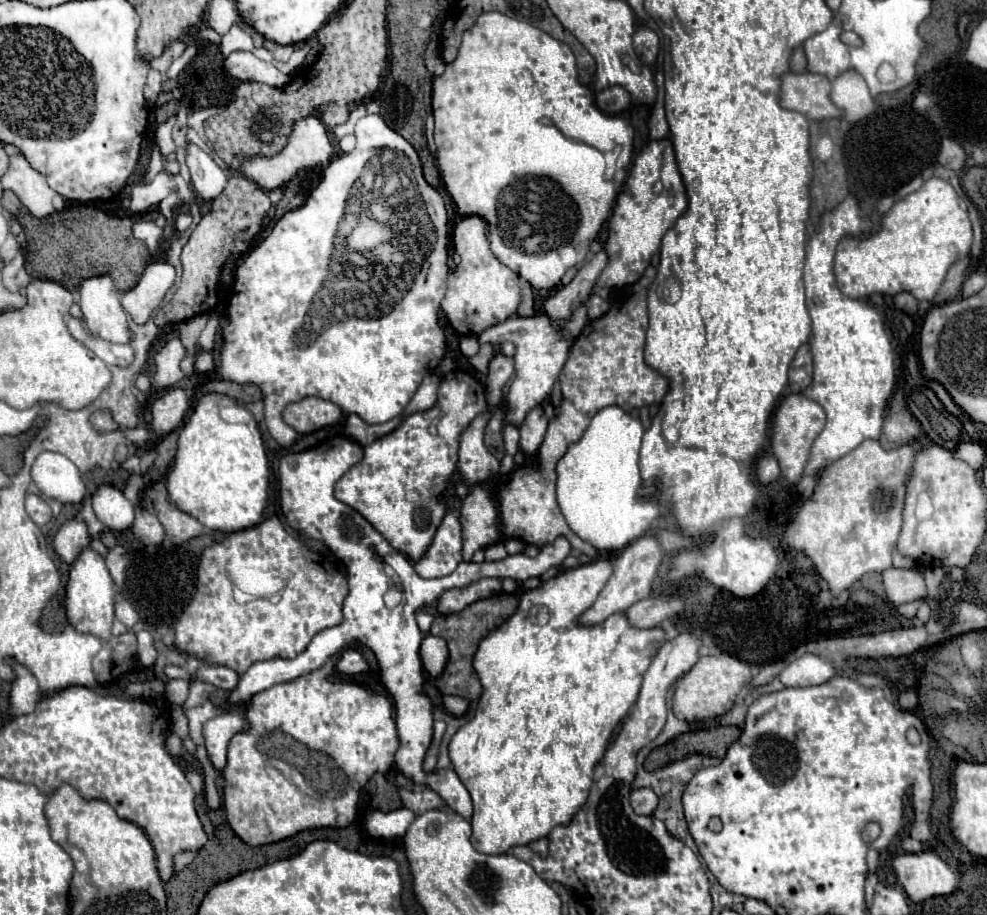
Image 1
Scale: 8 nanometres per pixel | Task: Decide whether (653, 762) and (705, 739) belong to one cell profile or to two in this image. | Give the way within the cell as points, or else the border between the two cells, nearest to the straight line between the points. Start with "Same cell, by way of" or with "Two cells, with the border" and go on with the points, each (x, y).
Same cell, by way of (679, 752)

